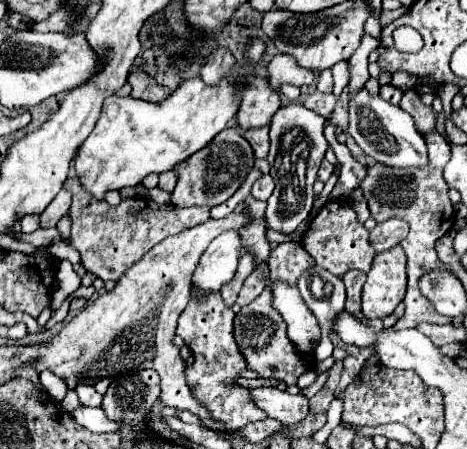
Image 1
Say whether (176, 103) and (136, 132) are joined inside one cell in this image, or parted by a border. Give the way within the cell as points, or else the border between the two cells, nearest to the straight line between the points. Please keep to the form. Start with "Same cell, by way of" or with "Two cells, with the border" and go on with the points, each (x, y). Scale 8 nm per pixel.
Same cell, by way of (156, 118)

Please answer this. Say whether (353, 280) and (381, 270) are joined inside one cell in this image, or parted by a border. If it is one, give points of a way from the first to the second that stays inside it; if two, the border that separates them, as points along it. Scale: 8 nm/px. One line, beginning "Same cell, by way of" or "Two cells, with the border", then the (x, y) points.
Two cells, with the border (365, 318), (361, 308), (361, 294), (364, 283), (367, 279), (367, 273)

